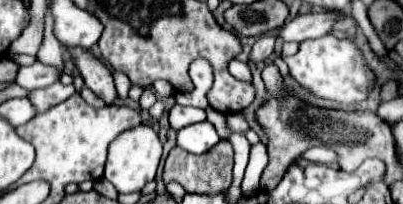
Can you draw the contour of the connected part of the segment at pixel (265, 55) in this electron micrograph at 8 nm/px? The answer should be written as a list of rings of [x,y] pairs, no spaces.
[[[263,35],[257,39],[257,43],[253,45],[251,53],[249,53],[249,61],[267,61],[273,55],[273,47],[275,47],[275,37],[273,35]]]

